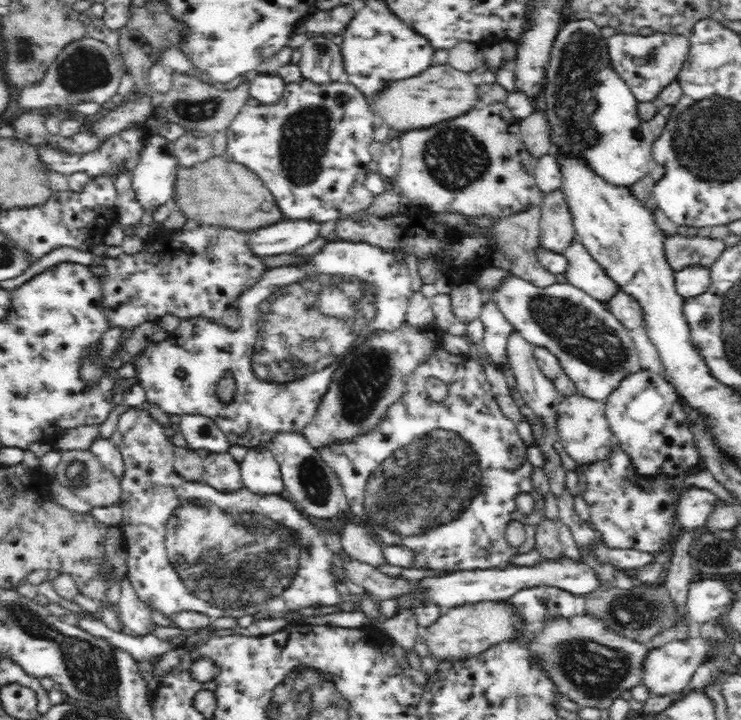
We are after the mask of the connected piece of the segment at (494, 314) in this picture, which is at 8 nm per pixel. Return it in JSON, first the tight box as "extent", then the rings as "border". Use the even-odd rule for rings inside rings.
{"extent":[479,302,513,365],"border":[[[493,302],[484,303],[479,314],[485,333],[482,345],[490,355],[490,363],[506,365],[506,337],[513,327],[512,323],[498,310]]]}

